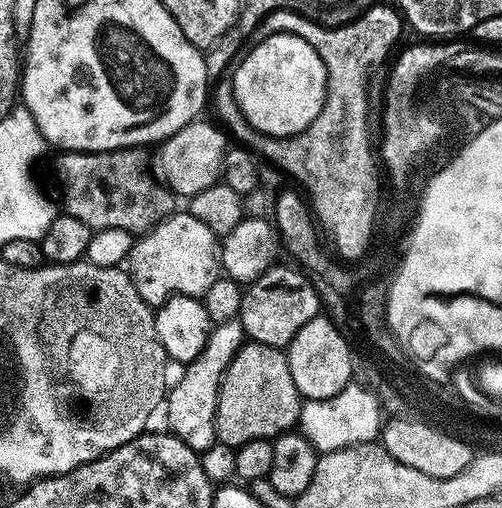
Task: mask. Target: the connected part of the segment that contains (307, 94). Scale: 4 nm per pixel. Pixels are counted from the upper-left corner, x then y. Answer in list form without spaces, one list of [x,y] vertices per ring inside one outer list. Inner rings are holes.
[[[266,35],[240,56],[232,71],[231,86],[239,109],[243,109],[249,124],[264,135],[298,135],[319,117],[319,109],[323,109],[327,85],[325,66],[319,53],[298,35]]]

